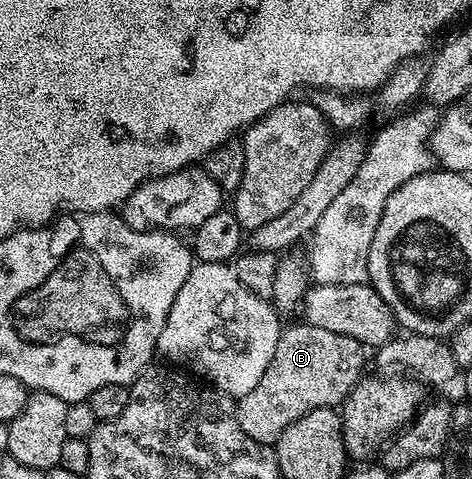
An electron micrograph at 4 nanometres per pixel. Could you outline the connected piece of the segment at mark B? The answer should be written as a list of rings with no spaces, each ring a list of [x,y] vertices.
[[[306,322],[298,323],[280,331],[273,362],[265,366],[261,382],[257,382],[249,394],[238,397],[235,406],[241,430],[262,444],[274,445],[285,426],[297,422],[297,418],[309,414],[309,410],[342,405],[364,375],[363,367],[369,364],[368,349],[357,338],[333,334],[333,330]]]

